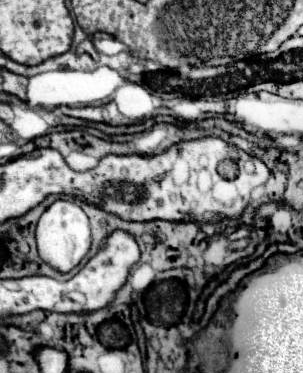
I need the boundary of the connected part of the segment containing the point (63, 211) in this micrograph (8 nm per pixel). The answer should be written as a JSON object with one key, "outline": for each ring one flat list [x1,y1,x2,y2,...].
{"outline":[[56,200,38,220,36,242,38,242,38,254,46,264,56,268,58,272,70,272,82,262,92,244,88,216,72,200]]}

